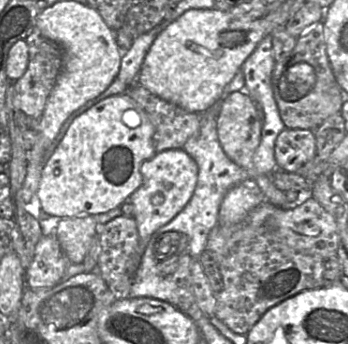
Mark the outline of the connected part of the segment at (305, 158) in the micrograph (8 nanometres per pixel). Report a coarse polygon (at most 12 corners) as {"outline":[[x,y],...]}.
{"outline":[[284,129],[277,168],[296,172],[316,155],[315,130]]}

